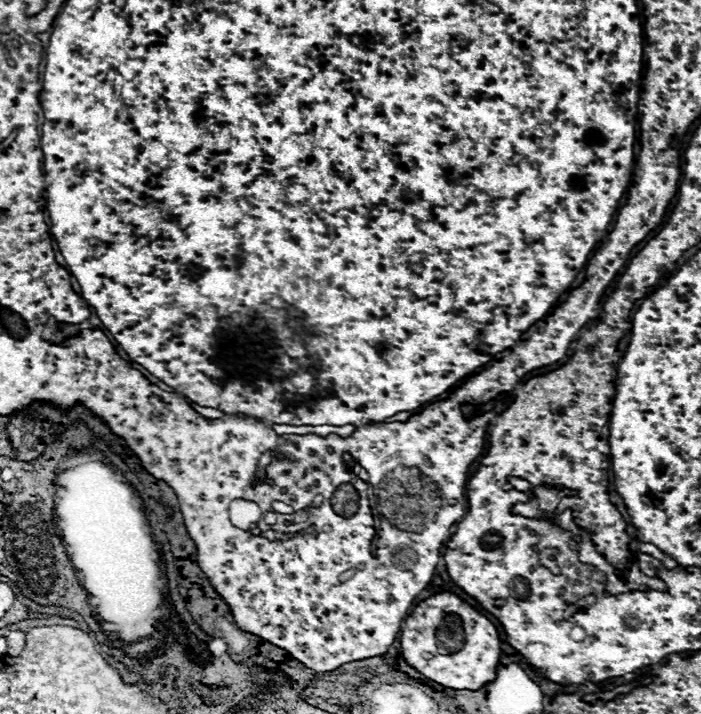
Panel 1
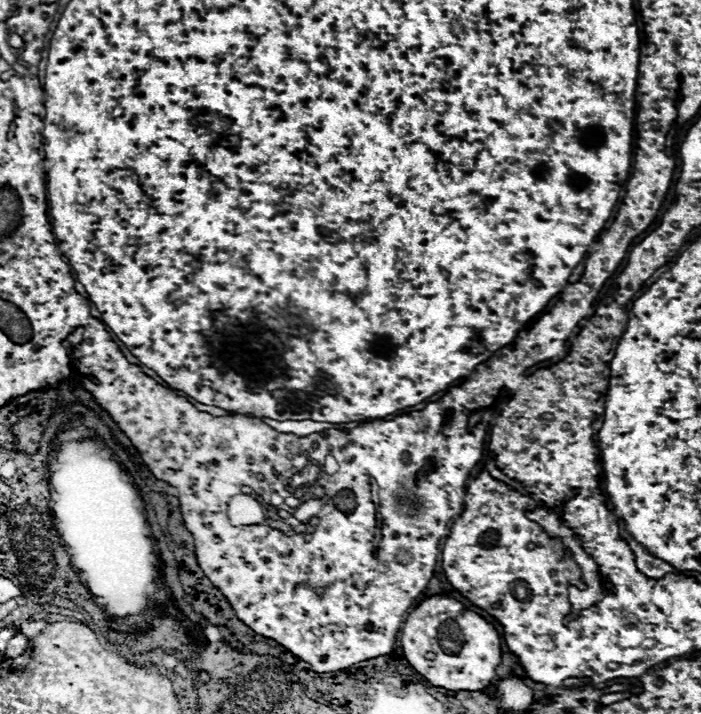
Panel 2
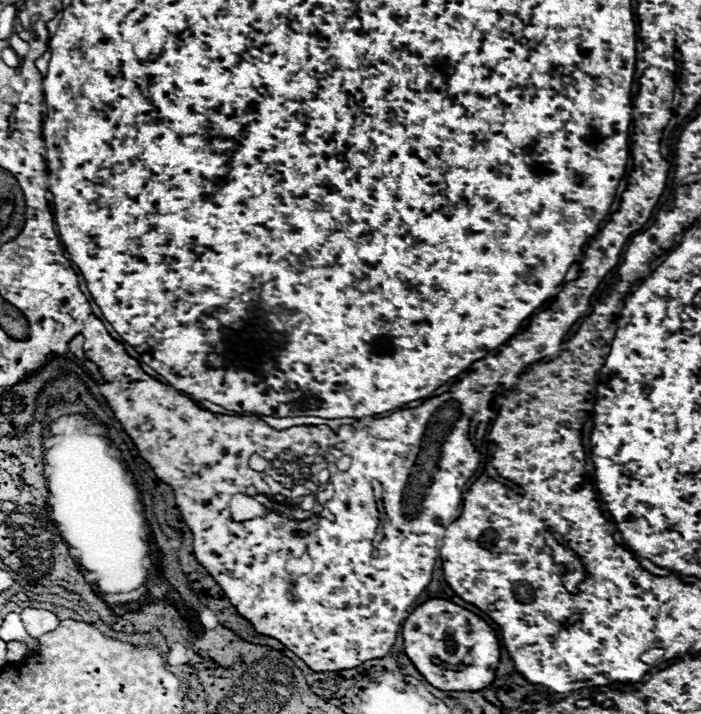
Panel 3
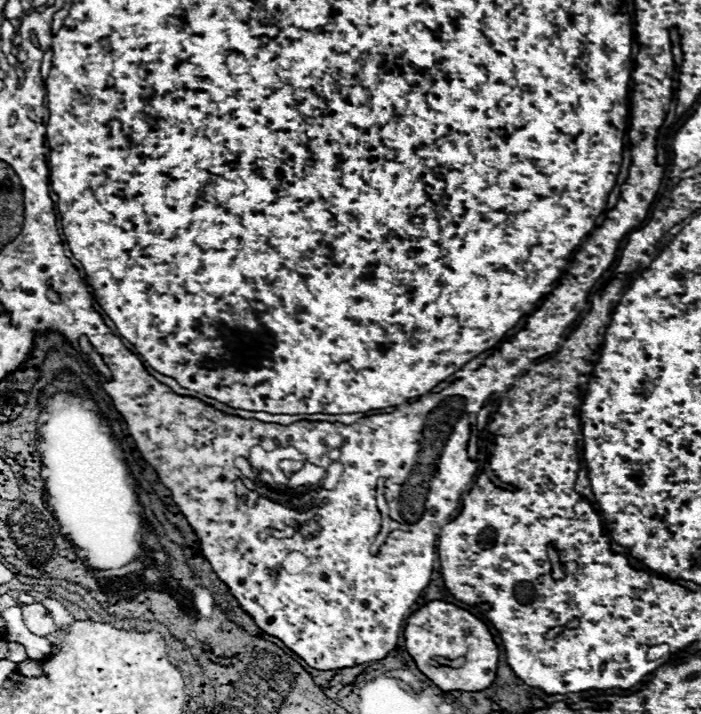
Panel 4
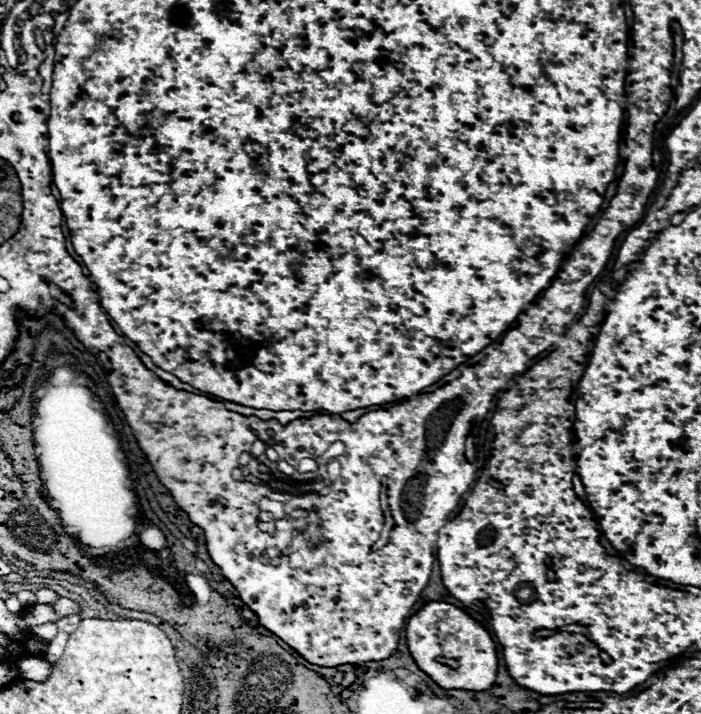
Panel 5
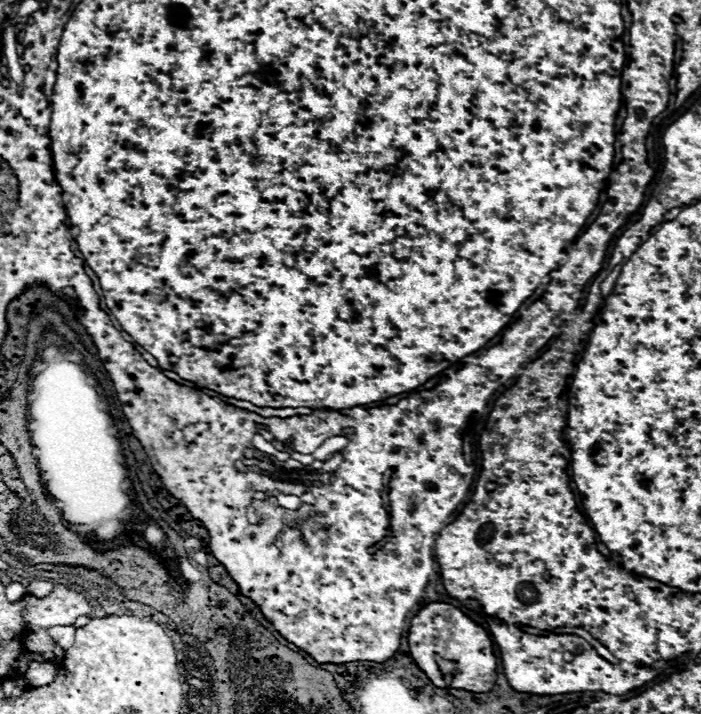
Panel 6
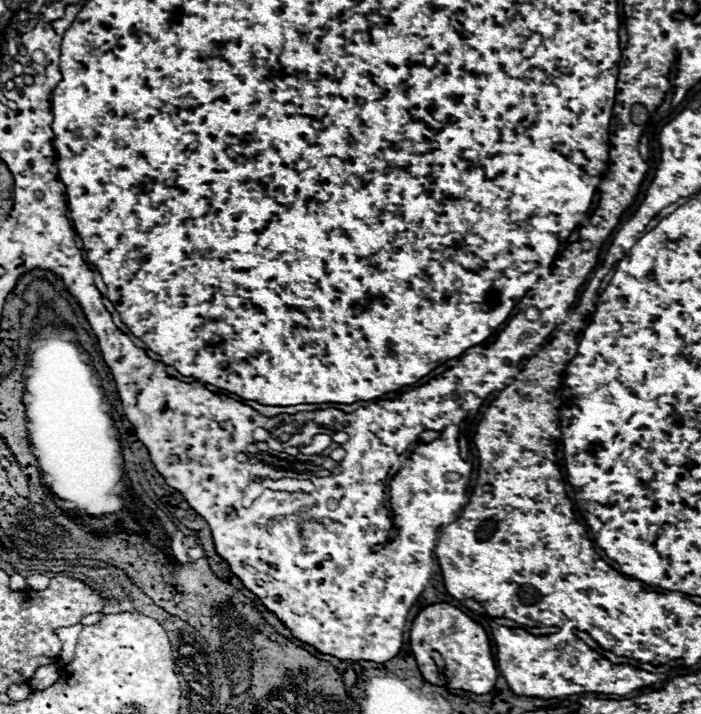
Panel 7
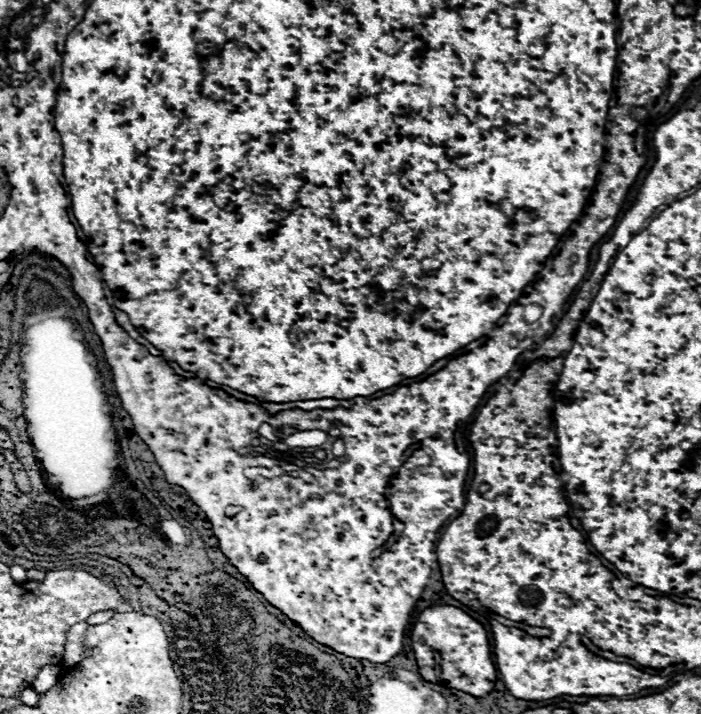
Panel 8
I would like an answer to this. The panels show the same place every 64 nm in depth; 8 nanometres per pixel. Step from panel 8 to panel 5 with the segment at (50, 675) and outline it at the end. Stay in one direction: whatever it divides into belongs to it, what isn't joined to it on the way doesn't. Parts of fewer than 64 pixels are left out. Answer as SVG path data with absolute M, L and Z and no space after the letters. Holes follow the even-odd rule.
M22 658L18 662L18 670L20 670L22 678L26 678L26 680L44 682L50 674L50 664L40 658Z

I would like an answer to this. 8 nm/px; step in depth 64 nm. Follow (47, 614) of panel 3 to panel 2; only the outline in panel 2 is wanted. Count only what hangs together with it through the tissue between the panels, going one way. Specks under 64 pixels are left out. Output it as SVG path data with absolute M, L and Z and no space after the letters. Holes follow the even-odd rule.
M28 618L28 620L22 620L22 634L26 636L26 638L34 638L36 634L40 634L44 628L48 628L52 622L48 622L48 620L32 620L32 618Z

